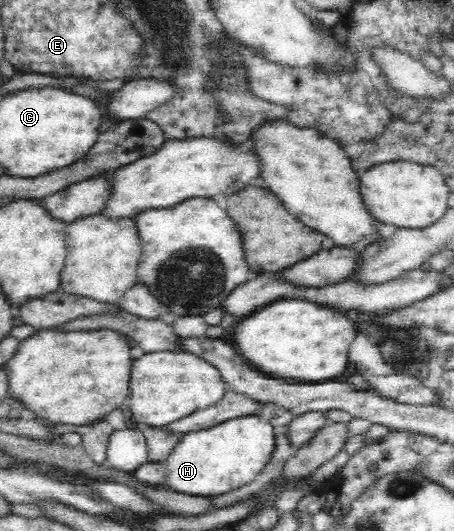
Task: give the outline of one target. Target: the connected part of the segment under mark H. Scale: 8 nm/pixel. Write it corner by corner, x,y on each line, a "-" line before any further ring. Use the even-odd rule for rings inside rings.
257,415
239,416
211,428
182,433
181,440
164,461
165,487
192,496
226,494
257,478
269,463
275,446
274,427

